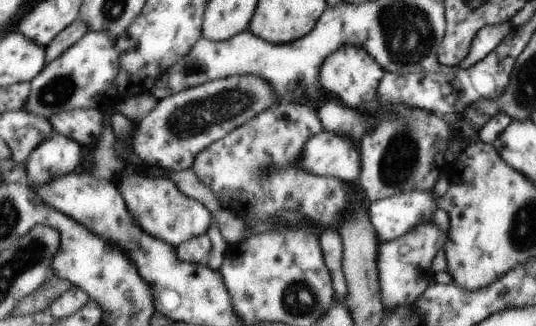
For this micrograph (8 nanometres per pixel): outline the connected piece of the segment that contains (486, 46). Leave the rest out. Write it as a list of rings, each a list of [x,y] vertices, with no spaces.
[[[508,22],[482,27],[473,39],[474,45],[469,47],[466,59],[462,59],[460,65],[450,70],[474,66],[476,61],[486,57],[490,51],[495,50],[501,44],[502,39],[505,39],[506,35],[510,34],[510,27]]]

